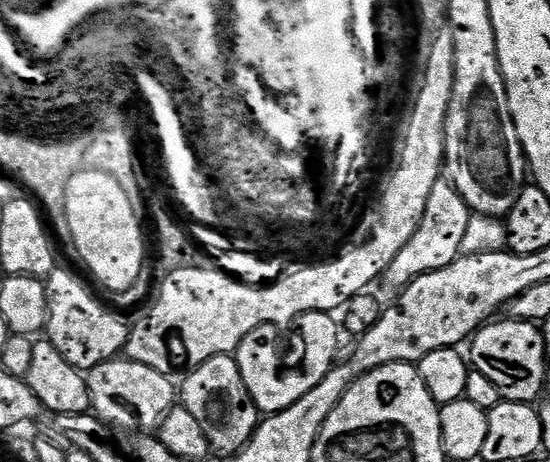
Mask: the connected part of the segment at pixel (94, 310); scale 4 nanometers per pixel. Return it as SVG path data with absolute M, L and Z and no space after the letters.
M57 267L46 279L48 286L48 327L46 330L47 340L54 347L66 363L70 363L76 369L87 371L98 367L98 363L111 361L113 357L121 356L122 350L128 344L129 326L124 326L124 321L116 313L111 313L70 270Z

